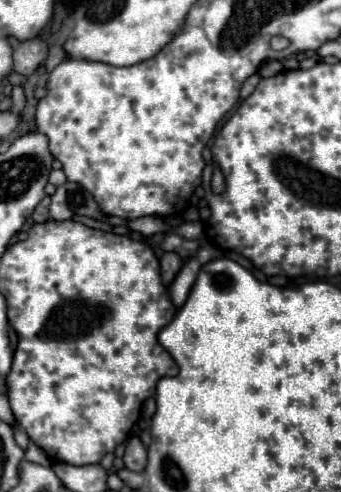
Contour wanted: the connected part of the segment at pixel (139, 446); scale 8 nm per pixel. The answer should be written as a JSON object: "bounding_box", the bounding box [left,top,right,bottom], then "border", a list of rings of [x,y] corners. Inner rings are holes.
{"bounding_box":[123,436,147,472],"border":[[[133,436],[127,446],[125,446],[125,454],[123,454],[125,466],[133,472],[143,472],[145,464],[147,464],[147,448],[143,446],[141,438]]]}

